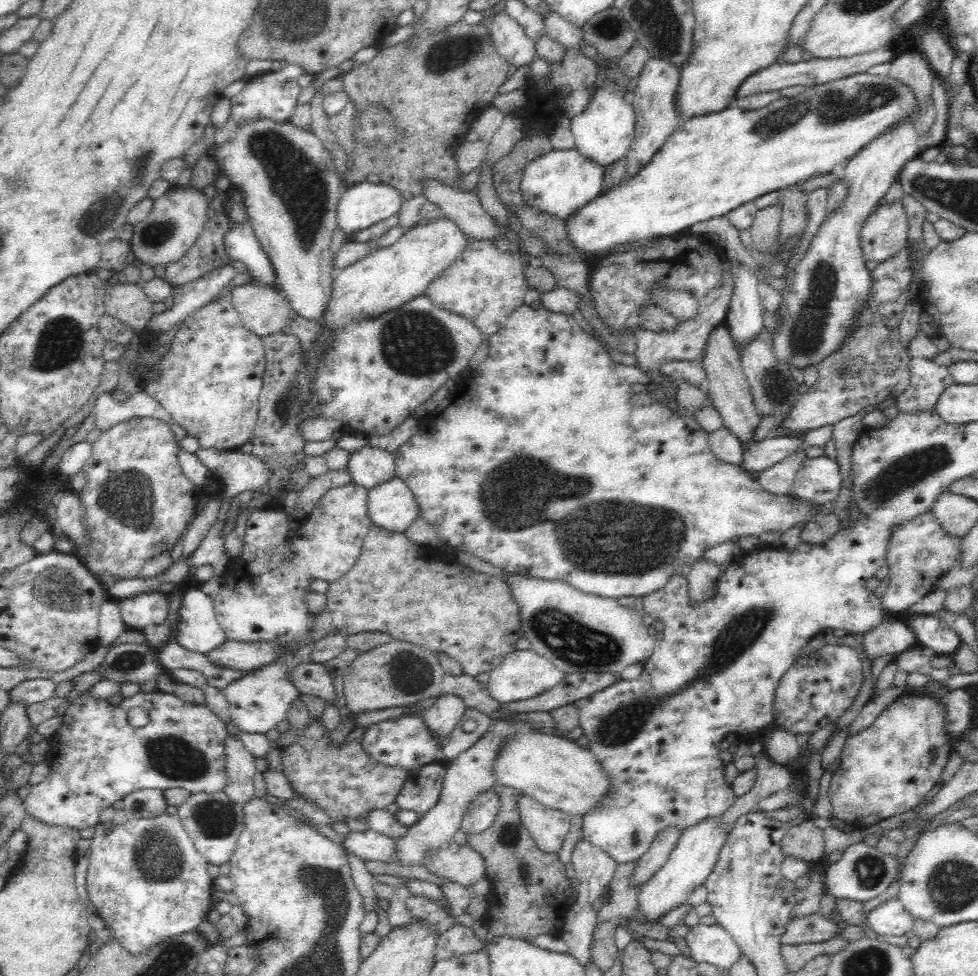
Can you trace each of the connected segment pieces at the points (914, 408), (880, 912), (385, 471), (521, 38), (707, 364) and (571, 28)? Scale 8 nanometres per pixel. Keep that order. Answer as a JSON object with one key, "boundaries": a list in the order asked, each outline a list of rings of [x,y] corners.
{"boundaries":[[[[911,356],[909,388],[895,400],[898,412],[914,414],[935,408],[942,392],[954,383],[947,366],[940,366],[928,358]]],[[[893,897],[867,914],[871,930],[880,936],[910,936],[915,918],[904,908],[899,898]]],[[[366,446],[351,452],[346,469],[350,483],[370,490],[396,476],[395,456],[384,449]]],[[[494,6],[481,12],[480,22],[489,30],[494,47],[510,64],[523,66],[537,59],[535,42],[524,29],[507,13],[496,11]]],[[[724,322],[712,329],[706,345],[705,357],[700,361],[708,373],[710,403],[722,417],[722,426],[734,433],[740,439],[742,447],[747,449],[752,443],[758,441],[754,437],[761,416],[756,412],[753,396],[742,372],[738,351],[734,346],[734,339]]],[[[549,9],[540,14],[544,21],[544,32],[564,48],[578,49],[583,40],[582,29],[568,22],[563,16]]]]}

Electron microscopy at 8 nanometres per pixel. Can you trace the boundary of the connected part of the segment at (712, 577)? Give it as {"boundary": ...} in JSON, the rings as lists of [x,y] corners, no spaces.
{"boundary":[[[703,559],[691,564],[691,571],[686,576],[688,603],[699,605],[713,597],[722,572],[720,565]]]}

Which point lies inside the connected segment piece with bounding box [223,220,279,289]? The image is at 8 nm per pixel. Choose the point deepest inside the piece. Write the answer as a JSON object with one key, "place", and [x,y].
{"place":[240,243]}

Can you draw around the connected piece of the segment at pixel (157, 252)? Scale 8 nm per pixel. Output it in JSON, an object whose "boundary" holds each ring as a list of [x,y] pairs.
{"boundary":[[[175,186],[164,196],[153,200],[152,210],[147,217],[133,225],[133,234],[129,241],[129,247],[134,254],[134,262],[138,261],[156,268],[156,266],[168,266],[178,263],[188,250],[194,246],[198,235],[207,223],[208,201],[202,191],[190,188],[190,186]]]}

